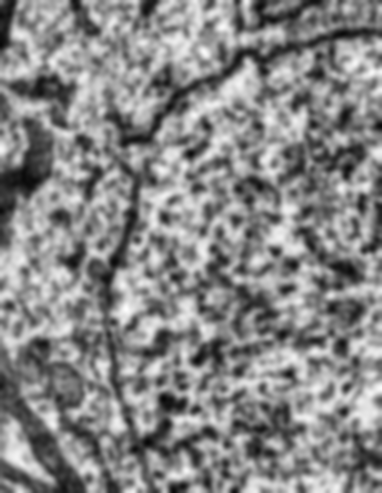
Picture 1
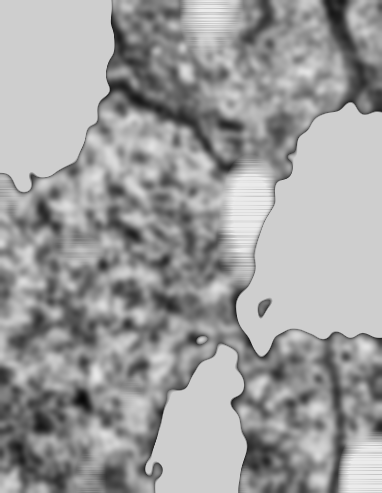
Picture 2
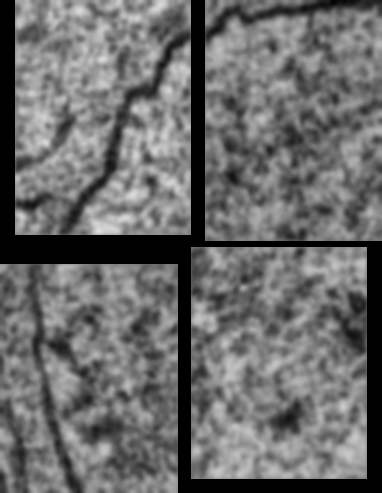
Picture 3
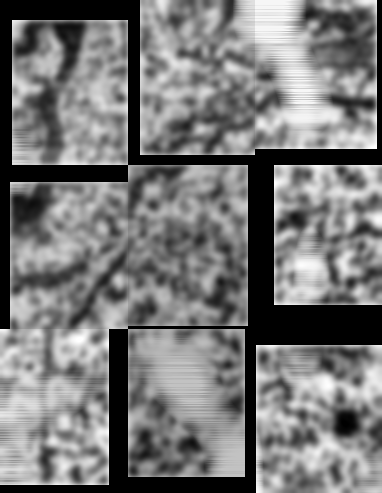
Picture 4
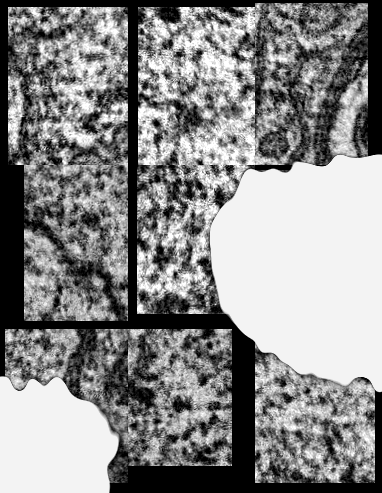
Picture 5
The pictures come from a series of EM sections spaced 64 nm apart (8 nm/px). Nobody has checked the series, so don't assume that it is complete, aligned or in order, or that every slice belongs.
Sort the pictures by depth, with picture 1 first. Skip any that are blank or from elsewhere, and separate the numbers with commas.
1, 3, 5, 4, 2

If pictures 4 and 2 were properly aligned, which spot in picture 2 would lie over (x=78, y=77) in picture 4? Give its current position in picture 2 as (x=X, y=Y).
(x=328, y=48)

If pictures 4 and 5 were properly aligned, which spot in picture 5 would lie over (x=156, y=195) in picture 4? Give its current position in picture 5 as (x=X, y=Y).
(x=94, y=297)

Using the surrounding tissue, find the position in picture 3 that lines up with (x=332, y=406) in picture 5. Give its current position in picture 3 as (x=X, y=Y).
(x=225, y=74)

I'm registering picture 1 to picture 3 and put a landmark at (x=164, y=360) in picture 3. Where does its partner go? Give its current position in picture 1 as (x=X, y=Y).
(x=238, y=374)

